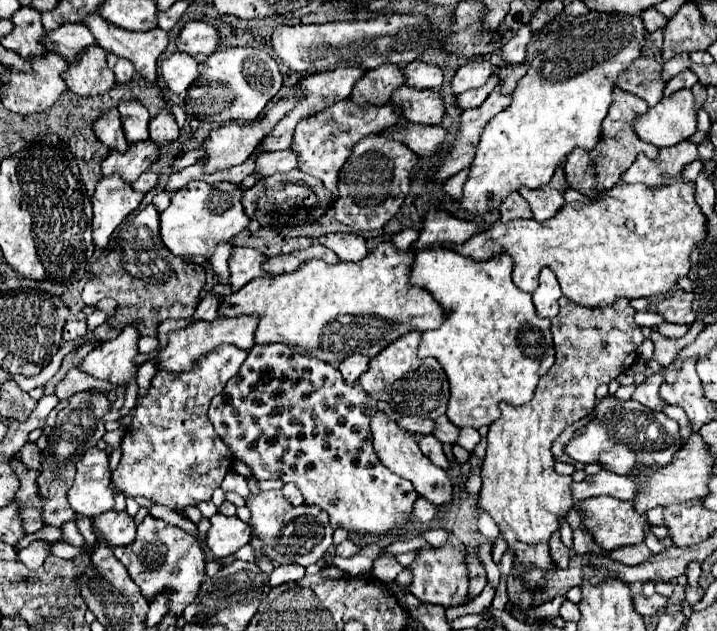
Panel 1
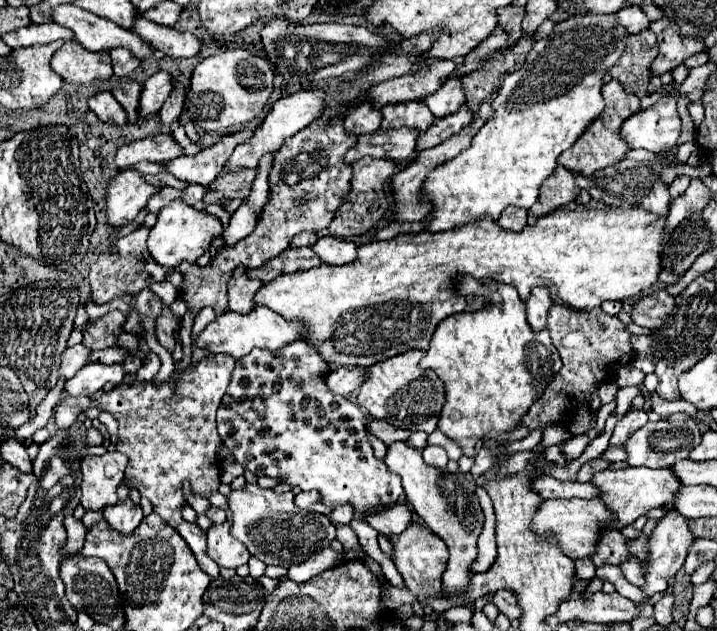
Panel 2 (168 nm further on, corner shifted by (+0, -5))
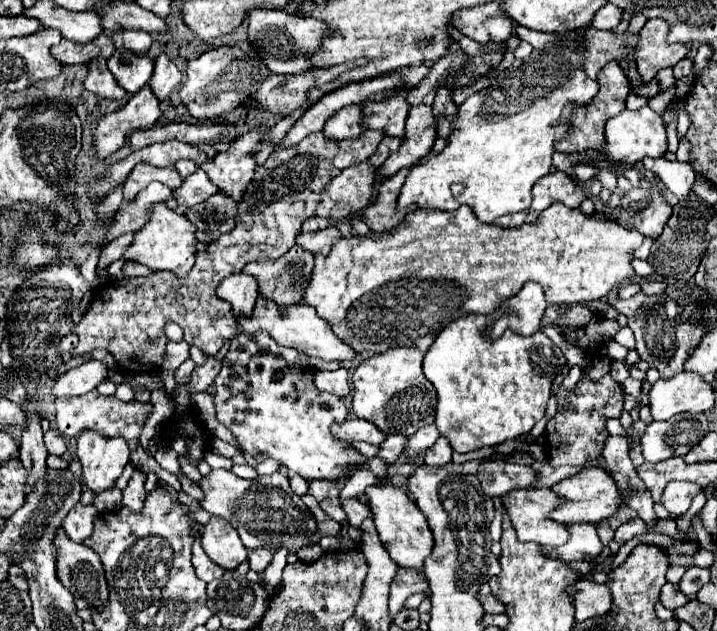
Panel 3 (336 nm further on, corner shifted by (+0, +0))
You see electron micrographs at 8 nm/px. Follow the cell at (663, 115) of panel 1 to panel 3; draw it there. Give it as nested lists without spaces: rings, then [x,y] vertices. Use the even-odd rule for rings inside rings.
[[[649,106],[641,110],[623,110],[621,114],[613,116],[605,124],[605,144],[595,150],[597,154],[605,154],[607,160],[611,162],[629,162],[635,164],[643,160],[645,156],[649,158],[659,158],[667,152],[667,134],[665,134],[665,124],[659,114],[655,114]]]

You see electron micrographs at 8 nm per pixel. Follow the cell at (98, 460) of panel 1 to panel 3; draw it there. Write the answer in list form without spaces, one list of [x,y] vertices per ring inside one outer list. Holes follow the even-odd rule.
[[[85,430],[77,438],[77,458],[83,466],[83,480],[93,492],[113,488],[129,462],[129,448],[123,438],[107,438]]]

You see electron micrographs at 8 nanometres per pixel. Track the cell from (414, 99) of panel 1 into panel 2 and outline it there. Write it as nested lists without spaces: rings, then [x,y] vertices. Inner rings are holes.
[[[407,101],[407,103],[395,103],[381,109],[383,113],[383,129],[395,129],[395,127],[419,127],[421,131],[427,131],[435,117],[429,111],[429,107],[423,101]]]

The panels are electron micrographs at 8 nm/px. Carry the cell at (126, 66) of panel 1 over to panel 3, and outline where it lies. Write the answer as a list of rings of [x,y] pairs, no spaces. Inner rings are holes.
[[[117,30],[113,36],[115,46],[127,52],[137,52],[137,54],[145,54],[153,42],[151,34],[143,32],[143,30]]]

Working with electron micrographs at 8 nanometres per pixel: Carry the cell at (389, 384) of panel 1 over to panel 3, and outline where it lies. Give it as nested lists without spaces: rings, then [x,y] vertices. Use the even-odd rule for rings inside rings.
[[[387,350],[363,362],[353,374],[353,412],[373,422],[383,434],[411,436],[421,426],[435,422],[437,392],[421,370],[423,352]]]

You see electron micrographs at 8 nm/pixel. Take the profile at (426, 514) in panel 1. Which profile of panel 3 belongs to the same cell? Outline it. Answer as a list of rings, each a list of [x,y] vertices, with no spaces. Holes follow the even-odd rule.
[[[339,498],[339,502],[341,502],[341,508],[345,510],[351,526],[359,526],[359,522],[363,522],[363,518],[369,516],[369,508],[365,508],[355,498]]]

